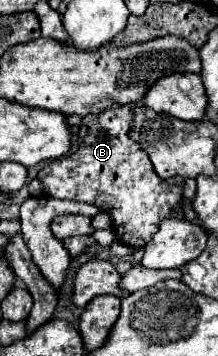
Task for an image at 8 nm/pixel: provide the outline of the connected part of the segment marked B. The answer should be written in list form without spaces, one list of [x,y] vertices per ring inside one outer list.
[[[119,105],[109,107],[101,115],[87,115],[79,131],[79,149],[73,155],[49,161],[37,179],[43,181],[51,197],[87,201],[101,207],[111,215],[117,239],[139,249],[149,243],[163,219],[183,217],[181,197],[185,179],[159,179],[147,155],[129,139],[131,121],[131,107]]]

